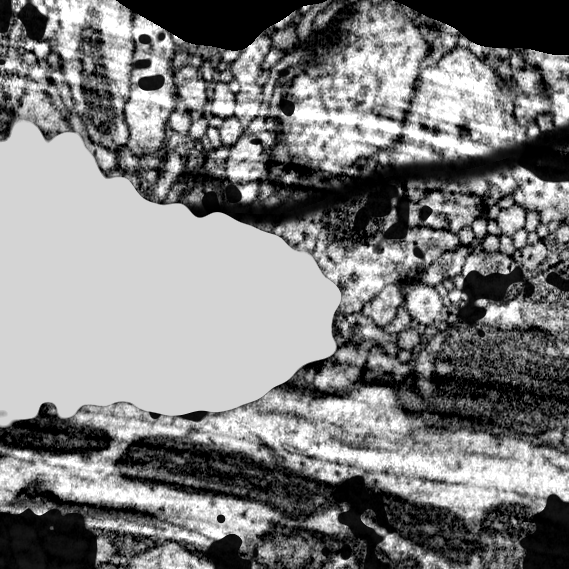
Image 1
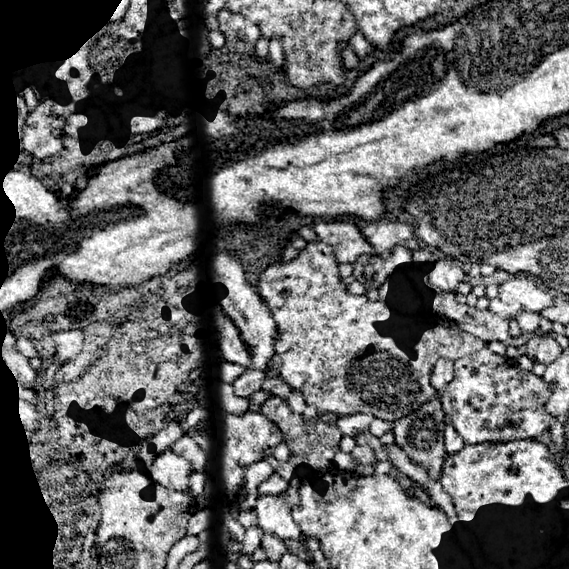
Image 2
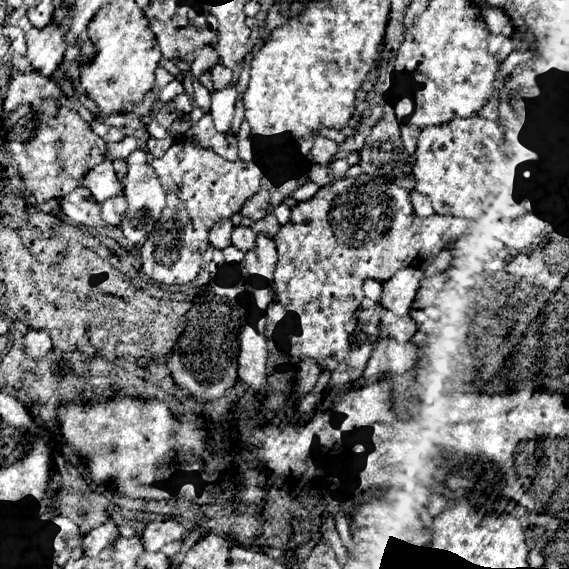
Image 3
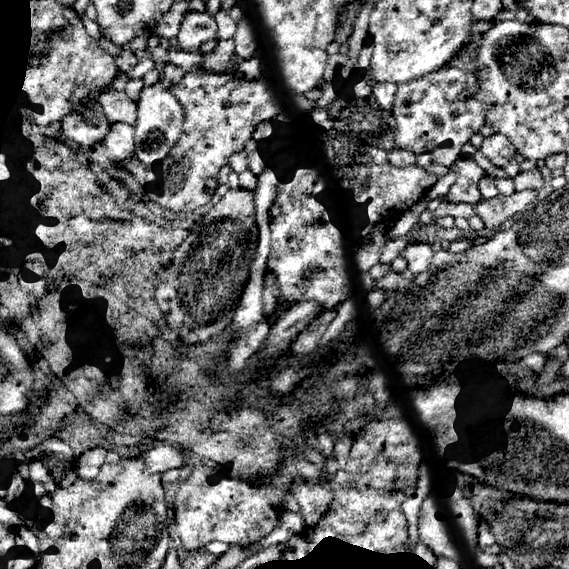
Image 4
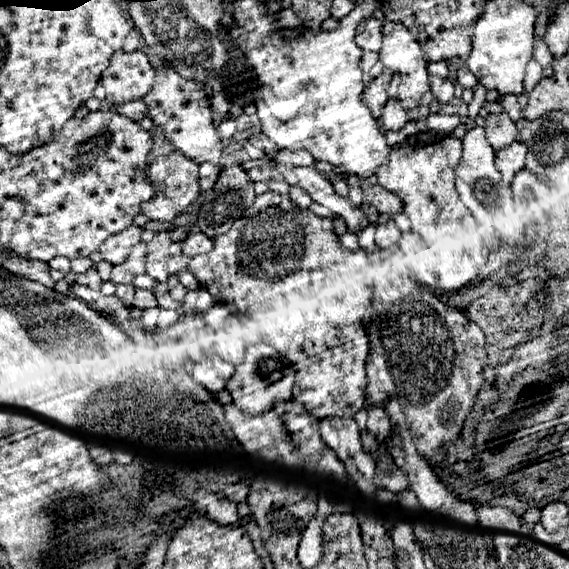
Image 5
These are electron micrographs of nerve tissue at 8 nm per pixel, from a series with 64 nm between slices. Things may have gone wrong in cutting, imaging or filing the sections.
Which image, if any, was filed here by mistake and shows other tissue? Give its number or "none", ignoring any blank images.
none

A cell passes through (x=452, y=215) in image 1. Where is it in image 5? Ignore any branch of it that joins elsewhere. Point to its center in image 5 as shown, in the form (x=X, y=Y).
(x=173, y=179)

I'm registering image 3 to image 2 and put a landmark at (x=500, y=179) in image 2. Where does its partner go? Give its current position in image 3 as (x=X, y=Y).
(x=529, y=350)

